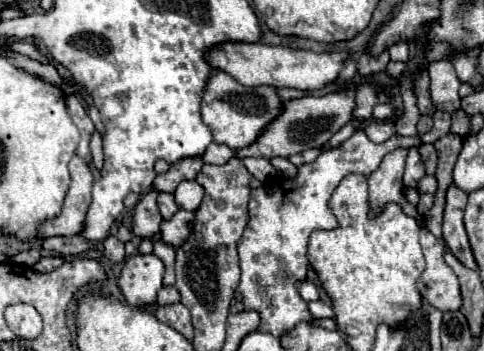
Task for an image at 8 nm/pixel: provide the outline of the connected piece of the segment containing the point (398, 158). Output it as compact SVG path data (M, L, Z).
M396 148L382 158L378 170L368 176L368 190L370 190L370 204L374 212L378 212L388 202L398 202L405 214L416 218L418 212L415 206L402 198L402 174L406 162L408 148Z

